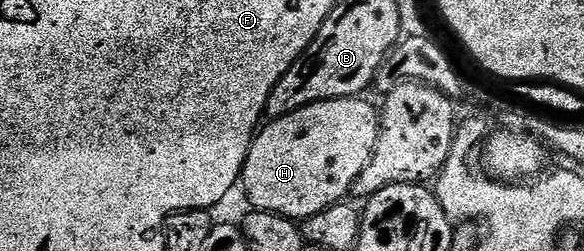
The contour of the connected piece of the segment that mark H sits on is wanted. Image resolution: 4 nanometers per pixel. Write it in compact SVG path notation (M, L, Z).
M346 96L345 98L341 98L340 100L322 100L321 102L313 102L312 104L310 104L309 106L305 106L301 110L293 110L293 114L285 114L281 118L277 118L276 120L271 120L270 122L264 123L262 127L260 127L259 131L255 134L255 140L251 144L249 154L245 158L245 166L243 167L243 174L241 177L241 192L243 188L244 194L247 195L248 202L251 203L250 207L256 212L272 212L273 214L281 214L282 216L287 216L288 218L296 222L302 222L304 220L307 220L313 214L321 214L321 210L325 210L329 206L333 206L334 204L346 201L348 197L351 196L351 187L353 186L353 182L361 174L361 172L365 170L367 166L369 166L369 162L373 158L373 154L375 153L375 147L377 146L377 142L379 141L380 109L376 107L376 105L374 108L374 106L371 105L369 101L363 99L367 98L360 98L359 96Z

